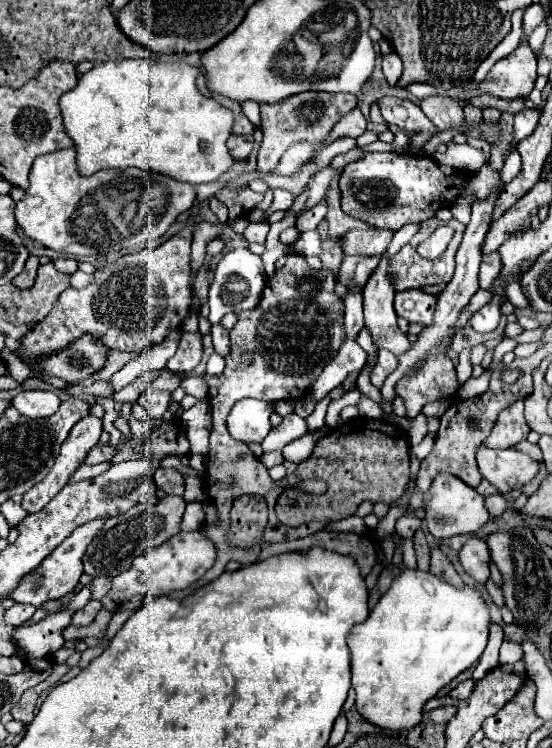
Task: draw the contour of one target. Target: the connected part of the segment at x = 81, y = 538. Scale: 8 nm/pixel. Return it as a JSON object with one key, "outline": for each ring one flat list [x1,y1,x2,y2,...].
{"outline":[[92,520,90,524,82,524,82,528,78,528,74,534,70,534,56,552,52,552,30,576,26,576,22,580,22,584,10,594,10,598,14,598,16,602,24,602,24,604,32,604,32,606,42,606,48,600,56,600,68,592,74,590,74,586,78,584,82,572,82,556,90,544,90,540,100,532,102,524,106,520]]}

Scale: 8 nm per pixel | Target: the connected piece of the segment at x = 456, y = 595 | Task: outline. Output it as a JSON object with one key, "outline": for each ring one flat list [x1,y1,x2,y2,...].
{"outline":[[418,568,400,570,386,594,370,616,348,634,352,688,356,690,356,708,368,722,388,730,404,730,422,720,426,700,482,656,492,620,484,586,456,588]]}

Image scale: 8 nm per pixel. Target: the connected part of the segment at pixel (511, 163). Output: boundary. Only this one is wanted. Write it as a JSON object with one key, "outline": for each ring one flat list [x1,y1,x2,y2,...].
{"outline":[[514,150,507,160,505,161,504,167,500,173,500,178,503,184,507,184,514,177,517,176,521,169,521,157,517,150]]}

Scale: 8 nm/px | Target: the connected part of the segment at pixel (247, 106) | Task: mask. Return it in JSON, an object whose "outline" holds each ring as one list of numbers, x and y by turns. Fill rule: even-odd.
{"outline":[[248,100,241,103,241,107,244,115,250,120,253,126,262,129,259,104,255,101]]}

